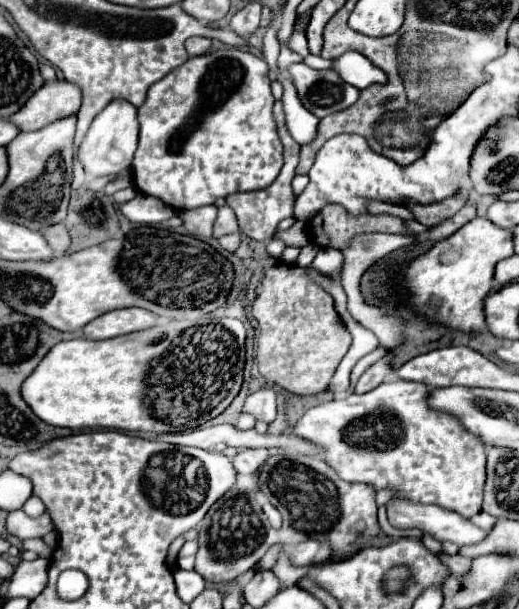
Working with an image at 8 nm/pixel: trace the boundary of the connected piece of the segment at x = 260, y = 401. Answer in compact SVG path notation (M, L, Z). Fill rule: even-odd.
M268 382L262 390L250 394L246 398L246 404L242 408L242 412L246 414L252 414L258 422L274 422L276 418L276 392L278 392L278 386L274 382Z

